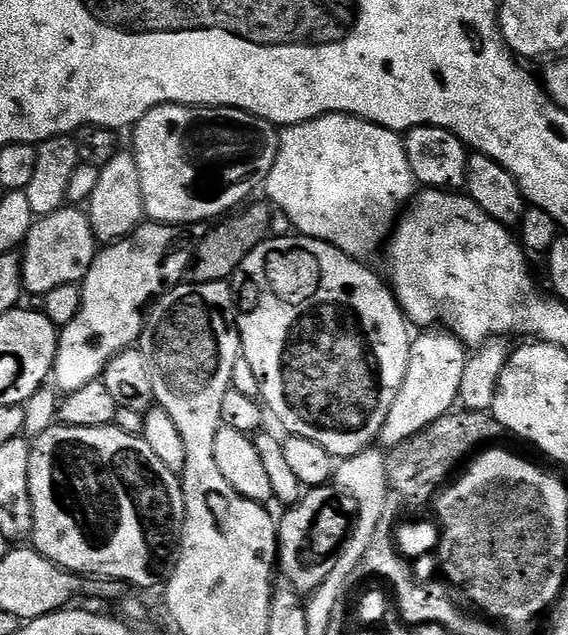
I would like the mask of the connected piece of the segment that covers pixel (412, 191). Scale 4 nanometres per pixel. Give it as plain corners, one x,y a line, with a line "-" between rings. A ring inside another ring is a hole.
331,112
328,116
318,116
314,120
309,120
303,124
291,124
283,127
278,132
278,153
276,154
276,162
272,166
272,170
268,174
264,185
265,199
269,201
275,209
278,208
284,215
290,219
290,224
295,233
308,238
316,238
320,242
328,242
332,246
336,246
344,254
353,256
356,260
365,261
366,256
370,256
374,251
381,249
387,243
388,237
391,235
392,229
400,215
400,213
409,205
410,201
416,195
416,181
412,174
412,166
408,166
408,154
406,153
406,141
399,133
385,128
384,126
376,126
367,120
361,120
355,116
345,116
342,112

